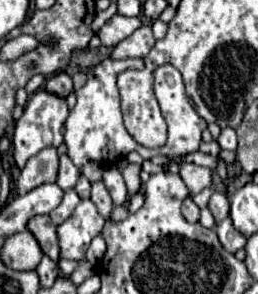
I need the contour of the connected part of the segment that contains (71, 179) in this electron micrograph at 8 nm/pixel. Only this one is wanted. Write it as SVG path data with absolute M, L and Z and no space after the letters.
M61 156L59 158L59 176L57 176L57 184L63 188L63 190L71 190L75 186L79 178L79 168L71 162L69 156Z

